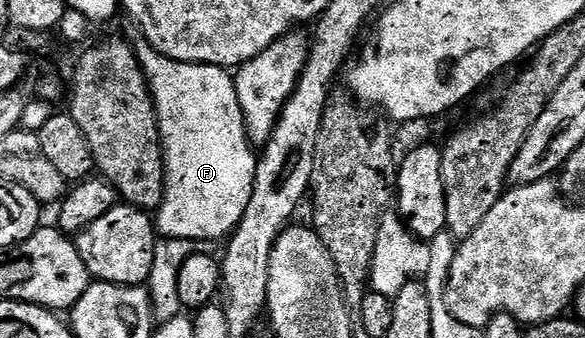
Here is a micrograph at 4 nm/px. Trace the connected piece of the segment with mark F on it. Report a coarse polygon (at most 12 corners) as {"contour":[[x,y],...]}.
{"contour":[[134,46],[164,144],[163,238],[225,239],[257,151],[235,77]]}

